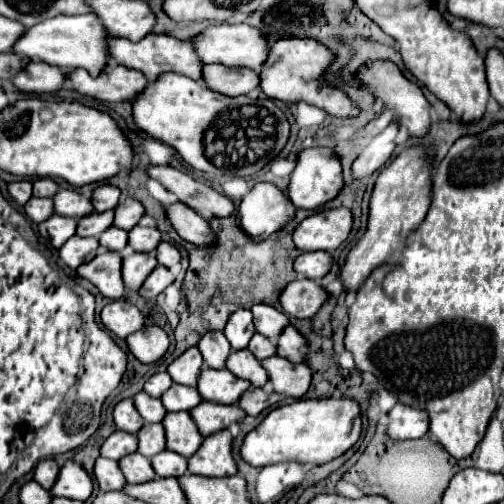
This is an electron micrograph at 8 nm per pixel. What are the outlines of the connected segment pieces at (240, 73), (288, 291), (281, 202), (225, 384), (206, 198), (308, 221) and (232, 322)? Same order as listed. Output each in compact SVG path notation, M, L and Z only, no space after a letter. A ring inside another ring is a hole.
M204 65L202 81L212 91L236 97L236 95L246 95L248 91L252 91L260 83L260 77L252 69L226 67L226 65Z
M300 277L284 287L284 291L280 293L280 305L286 315L308 319L320 309L326 297L328 295L324 287L316 285L312 279Z
M256 183L240 201L236 219L250 237L268 237L282 229L292 217L296 207L272 183Z
M202 369L200 381L196 383L198 393L206 401L214 403L238 403L240 395L250 387L248 381L238 379L228 369Z
M150 165L146 173L160 181L170 193L174 193L182 203L190 205L192 209L200 211L202 215L212 217L228 217L234 213L234 203L200 181L194 181L190 175L182 173L180 169L168 165Z
M346 207L314 213L306 217L292 233L294 245L300 251L328 251L338 249L352 227L352 215Z
M238 309L236 313L232 313L224 327L224 335L234 351L244 349L252 333L254 333L254 323L252 323L252 313L248 309Z

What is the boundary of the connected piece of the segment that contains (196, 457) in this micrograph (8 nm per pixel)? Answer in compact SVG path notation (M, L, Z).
M228 429L204 437L200 449L188 459L188 473L206 477L228 477L236 473L232 459L232 435Z

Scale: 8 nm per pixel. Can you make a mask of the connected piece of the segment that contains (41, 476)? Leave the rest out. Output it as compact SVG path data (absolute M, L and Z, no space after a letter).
M42 459L42 461L36 465L36 469L34 469L34 481L36 481L38 485L42 485L44 489L50 489L52 483L56 481L58 471L60 471L60 467L56 465L56 461L52 461L52 459Z

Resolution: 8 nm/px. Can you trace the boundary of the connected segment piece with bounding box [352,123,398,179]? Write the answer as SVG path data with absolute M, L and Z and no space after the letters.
M390 123L352 163L352 177L354 179L368 179L374 171L378 171L394 151L394 139L398 135L396 123Z

